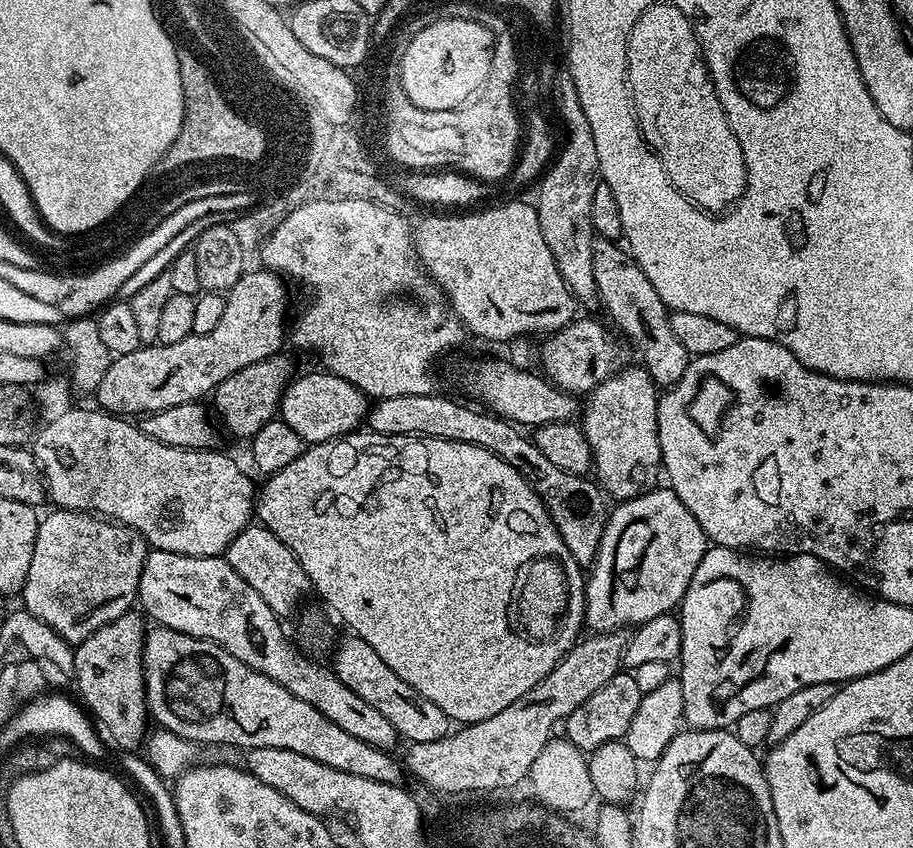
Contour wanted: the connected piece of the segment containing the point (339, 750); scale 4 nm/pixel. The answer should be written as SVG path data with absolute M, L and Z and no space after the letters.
M163 626L147 629L144 638L144 695L151 719L159 727L200 746L229 744L232 748L240 748L239 750L294 750L294 754L306 754L306 758L314 758L332 769L342 770L343 773L354 774L356 777L370 778L372 781L386 782L388 785L400 784L404 776L401 761L397 757L394 759L387 751L370 747L368 743L346 733L340 726L330 722L321 711L310 706L310 702L294 698L290 690L266 678L266 674L250 670L250 666L238 662L238 658L234 658L234 654L230 654L222 646L209 640L187 636L178 630Z

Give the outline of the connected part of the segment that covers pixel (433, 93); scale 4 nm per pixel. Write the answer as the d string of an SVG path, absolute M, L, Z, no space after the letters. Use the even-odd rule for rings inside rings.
M462 18L438 20L411 34L398 58L402 90L422 110L450 110L483 86L492 65L494 32L488 24Z

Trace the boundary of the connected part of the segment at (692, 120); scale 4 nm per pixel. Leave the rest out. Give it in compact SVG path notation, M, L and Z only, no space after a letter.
M654 2L632 27L628 39L628 91L640 132L662 162L672 185L709 214L729 211L748 185L742 146L732 133L729 113L720 104L695 27L680 8Z

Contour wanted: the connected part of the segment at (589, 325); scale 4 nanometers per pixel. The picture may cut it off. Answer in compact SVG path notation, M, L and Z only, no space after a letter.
M577 318L565 328L551 333L545 339L548 341L545 342L544 348L542 344L543 375L563 392L570 392L573 396L580 398L593 392L598 385L606 382L606 378L610 378L612 373L625 367L625 345L621 337L607 323L604 324L599 324L596 320Z

